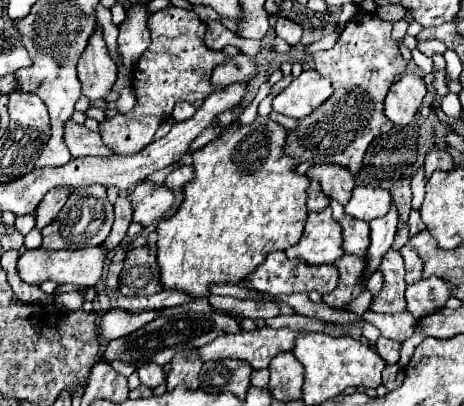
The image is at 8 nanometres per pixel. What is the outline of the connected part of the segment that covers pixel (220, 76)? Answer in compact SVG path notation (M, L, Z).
M241 53L237 57L231 57L229 61L225 61L225 65L219 65L213 71L211 85L213 87L229 87L233 83L249 83L255 75L257 75L255 59Z

